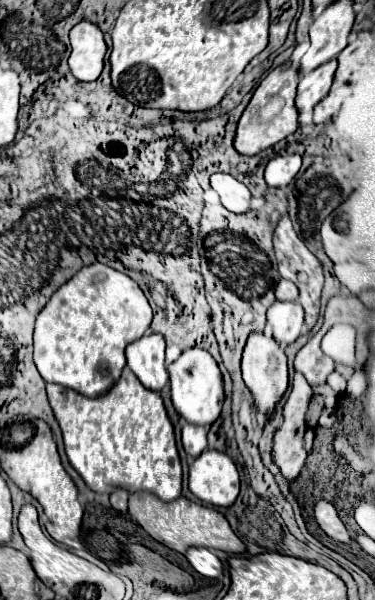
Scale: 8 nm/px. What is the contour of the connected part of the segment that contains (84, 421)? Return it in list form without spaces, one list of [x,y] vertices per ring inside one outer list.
[[[128,367],[118,383],[96,399],[88,399],[56,383],[48,383],[46,389],[54,415],[62,427],[70,465],[92,491],[104,493],[106,487],[118,487],[128,493],[150,491],[162,501],[180,497],[182,465],[174,425],[168,419],[162,397],[146,389]]]

